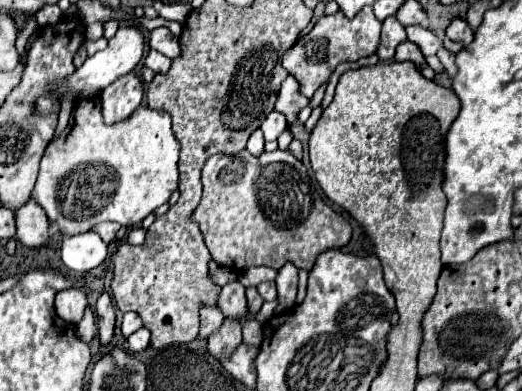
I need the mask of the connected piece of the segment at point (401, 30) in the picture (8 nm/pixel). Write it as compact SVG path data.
M387 17L383 21L383 31L381 31L381 45L377 49L377 57L387 61L395 57L395 49L399 43L407 41L405 27L397 21L397 17Z

